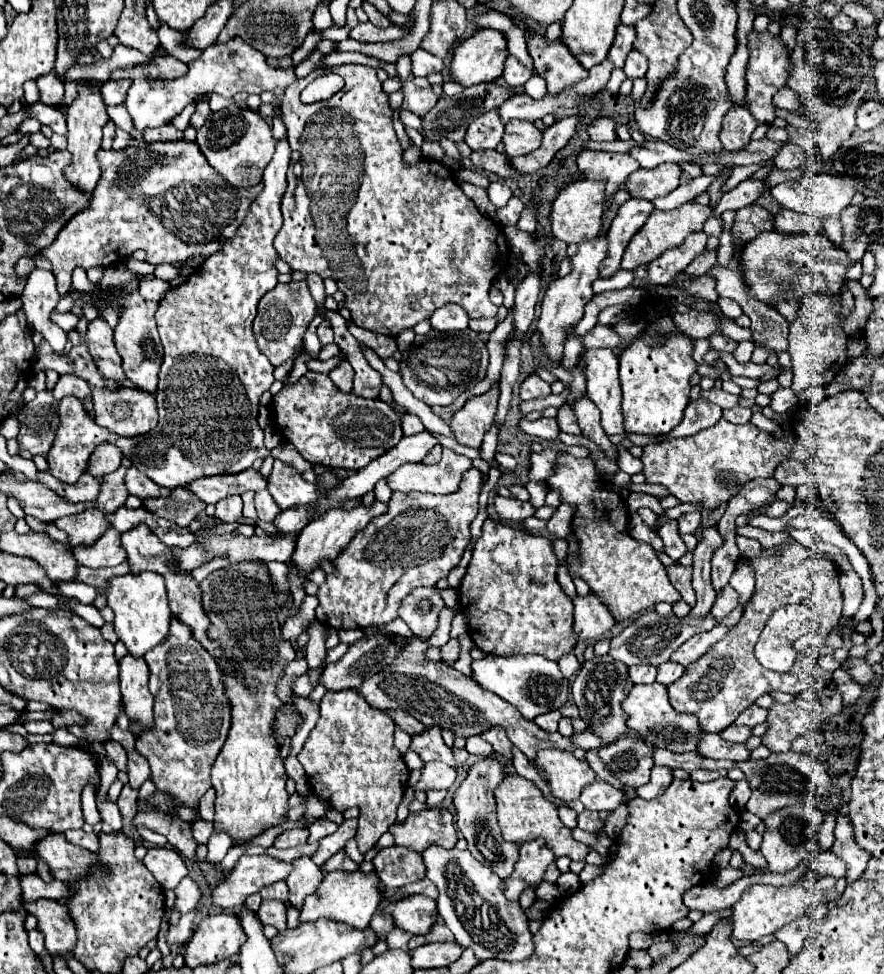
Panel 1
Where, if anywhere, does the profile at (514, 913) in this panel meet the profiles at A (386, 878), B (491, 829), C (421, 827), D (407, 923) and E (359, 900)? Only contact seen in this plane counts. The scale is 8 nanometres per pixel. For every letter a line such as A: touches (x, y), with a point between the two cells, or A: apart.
A: touches (424, 865)
B: touches (484, 864)
C: touches (439, 846)
D: touches (438, 910)
E: apart

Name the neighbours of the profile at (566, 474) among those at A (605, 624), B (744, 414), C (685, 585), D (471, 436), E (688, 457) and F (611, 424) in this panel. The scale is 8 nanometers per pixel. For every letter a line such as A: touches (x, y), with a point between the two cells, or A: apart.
A: touches (606, 605)
B: apart
C: touches (672, 583)
D: apart
E: apart
F: apart

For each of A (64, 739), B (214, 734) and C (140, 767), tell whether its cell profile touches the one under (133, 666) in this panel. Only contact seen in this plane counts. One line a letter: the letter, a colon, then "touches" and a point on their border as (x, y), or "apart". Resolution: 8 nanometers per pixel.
A: apart
B: touches (151, 694)
C: apart

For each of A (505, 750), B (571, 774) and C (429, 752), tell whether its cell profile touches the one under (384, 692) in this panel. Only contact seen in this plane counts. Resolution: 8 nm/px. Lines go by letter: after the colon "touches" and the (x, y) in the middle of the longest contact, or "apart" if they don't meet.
A: touches (503, 730)
B: touches (550, 748)
C: touches (435, 725)

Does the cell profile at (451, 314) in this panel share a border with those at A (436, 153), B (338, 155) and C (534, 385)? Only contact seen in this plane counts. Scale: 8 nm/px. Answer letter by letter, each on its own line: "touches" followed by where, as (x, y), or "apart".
A: apart
B: touches (454, 303)
C: apart

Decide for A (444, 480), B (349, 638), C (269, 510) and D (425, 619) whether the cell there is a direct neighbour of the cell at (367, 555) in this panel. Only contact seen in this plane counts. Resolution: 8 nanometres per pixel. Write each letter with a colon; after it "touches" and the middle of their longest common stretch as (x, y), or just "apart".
A: touches (432, 492)
B: touches (352, 629)
C: apart
D: touches (409, 593)

